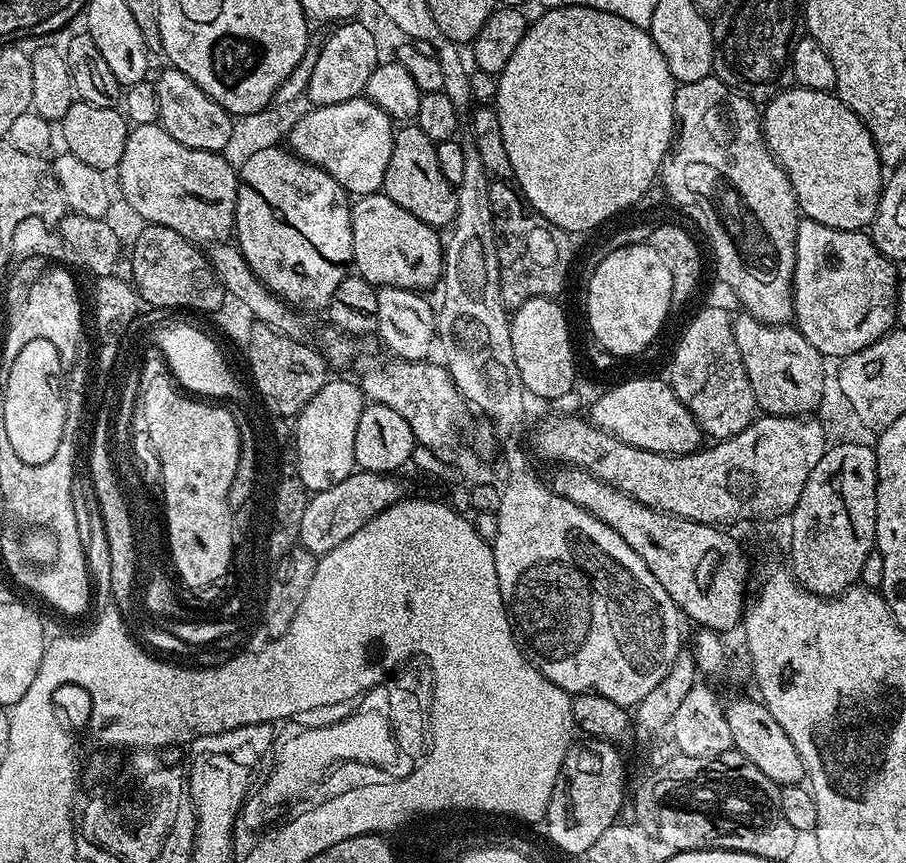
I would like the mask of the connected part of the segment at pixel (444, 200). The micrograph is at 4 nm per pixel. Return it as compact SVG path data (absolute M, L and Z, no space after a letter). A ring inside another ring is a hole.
M415 122L405 123L395 129L382 191L394 202L405 206L424 204L424 221L437 230L447 229L456 217L456 189L453 184L446 182L446 174L442 174L442 166L438 166L436 144L422 134Z

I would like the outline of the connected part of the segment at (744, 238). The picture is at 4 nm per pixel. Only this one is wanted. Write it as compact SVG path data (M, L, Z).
M715 74L711 76L707 76L706 78L702 78L698 82L690 82L689 84L682 84L679 85L676 89L676 119L678 121L675 129L674 129L674 139L672 141L672 147L658 173L658 180L659 183L662 185L665 197L669 201L673 200L674 203L677 204L678 207L681 208L682 211L685 212L686 215L689 216L690 219L693 220L694 223L697 224L698 227L704 231L704 236L706 239L712 243L712 252L716 255L716 272L720 275L720 280L722 283L725 284L726 287L729 288L730 291L733 292L734 295L740 299L740 304L745 313L747 315L753 316L754 318L758 318L764 324L782 324L787 325L789 321L793 319L794 313L792 311L792 279L794 278L794 270L796 269L796 227L800 225L802 219L802 213L800 211L799 206L796 204L796 195L794 194L794 190L790 186L790 178L788 175L784 173L782 170L782 166L774 157L772 156L772 151L764 145L764 130L762 127L762 116L761 113L758 111L758 108L755 108L754 105L751 104L750 101L747 100L746 97L740 93L740 90L736 88L727 88L725 84L721 82L721 80L716 77Z

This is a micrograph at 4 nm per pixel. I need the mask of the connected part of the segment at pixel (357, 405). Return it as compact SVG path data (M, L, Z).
M330 378L294 417L295 459L308 476L321 476L323 483L330 485L342 482L354 471L354 437L358 435L358 418L362 418L365 403L365 394L355 379Z

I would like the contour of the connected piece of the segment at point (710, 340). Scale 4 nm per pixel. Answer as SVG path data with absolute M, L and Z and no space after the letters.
M704 308L688 324L688 329L680 336L676 349L672 352L672 361L668 364L666 383L674 390L690 414L696 420L701 433L713 441L728 440L734 434L742 434L746 426L750 426L758 415L754 390L750 386L750 378L742 366L742 354L738 350L738 342L734 342L732 329L733 317L728 316L724 308Z

